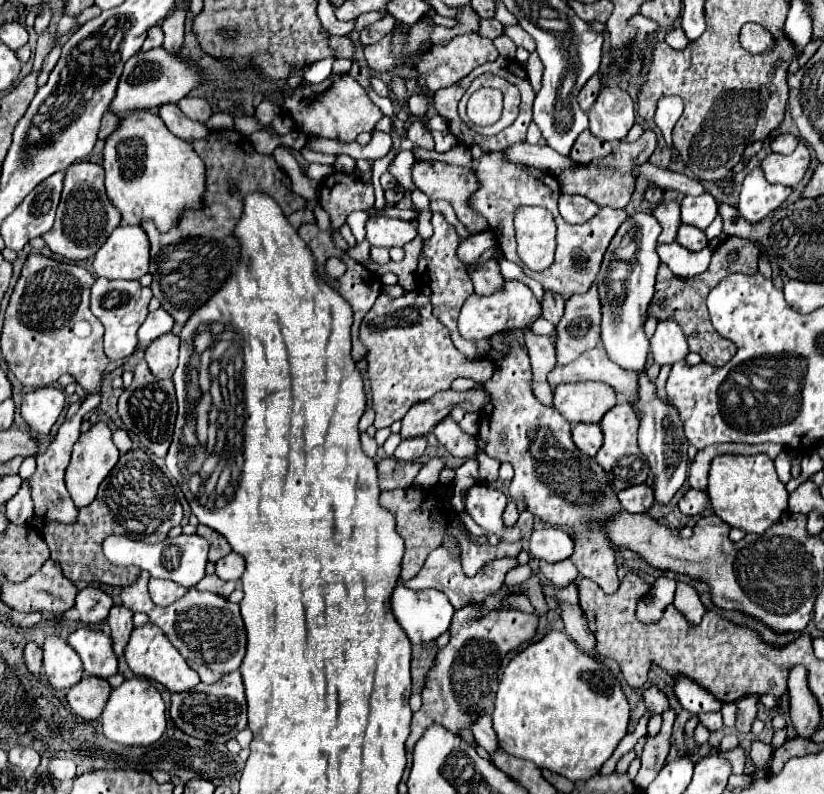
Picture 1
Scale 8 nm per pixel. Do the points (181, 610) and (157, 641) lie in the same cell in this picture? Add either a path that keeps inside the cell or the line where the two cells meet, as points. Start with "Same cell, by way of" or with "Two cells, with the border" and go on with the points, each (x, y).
Two cells, with the border (150, 622), (160, 627), (166, 634), (170, 643), (180, 652), (186, 663), (194, 671), (198, 672), (201, 682)

